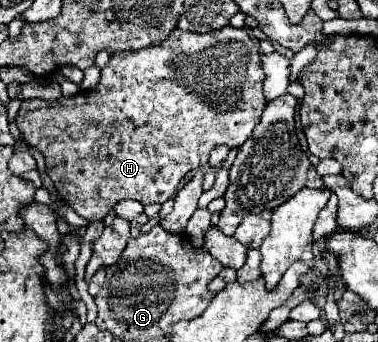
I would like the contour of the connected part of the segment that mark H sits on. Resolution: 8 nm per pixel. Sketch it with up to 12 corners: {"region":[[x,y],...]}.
{"region":[[248,29],[118,51],[16,117],[90,223],[164,203],[266,105]]}

